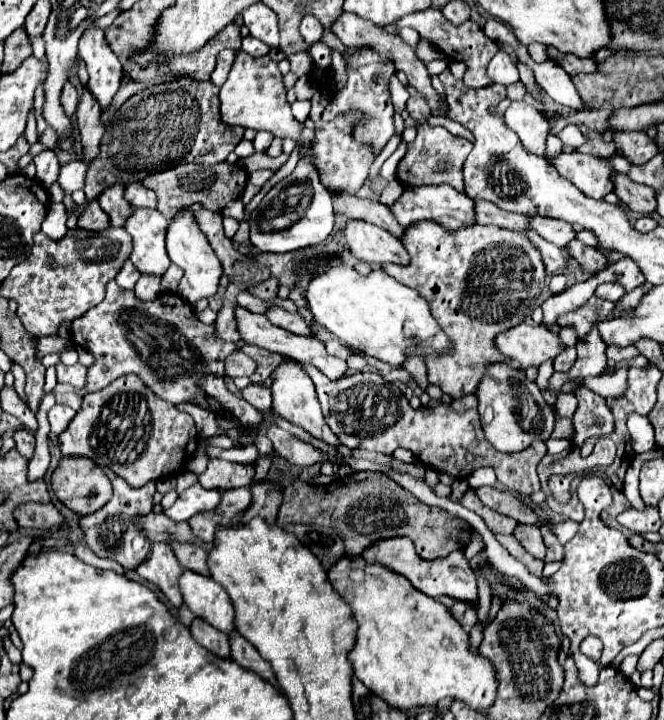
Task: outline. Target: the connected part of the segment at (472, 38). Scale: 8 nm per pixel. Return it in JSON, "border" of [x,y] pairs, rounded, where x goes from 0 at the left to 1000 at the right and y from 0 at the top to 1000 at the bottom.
{"border":[[[645,13],[645,15],[633,15],[627,21],[611,21],[608,26],[602,26],[602,32],[596,32],[596,38],[620,38],[627,40],[636,51],[642,51],[648,60],[660,63],[660,68],[666,68],[666,74],[681,82],[681,85],[696,85],[702,88],[702,104],[699,104],[699,115],[705,121],[723,124],[723,121],[735,121],[744,118],[744,113],[732,104],[732,93],[738,88],[738,82],[747,76],[750,63],[735,54],[729,49],[729,43],[714,32],[714,29],[702,29],[696,35],[681,35],[663,15]]]}

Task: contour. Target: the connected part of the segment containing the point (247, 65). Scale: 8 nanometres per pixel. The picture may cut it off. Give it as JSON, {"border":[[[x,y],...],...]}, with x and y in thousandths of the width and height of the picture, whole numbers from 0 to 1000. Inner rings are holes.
{"border":[[[361,71],[355,82],[355,93],[349,93],[343,113],[331,121],[331,160],[334,168],[343,174],[358,174],[367,179],[383,179],[383,182],[404,182],[416,190],[440,190],[458,204],[461,215],[470,221],[470,185],[464,179],[452,179],[452,171],[443,168],[437,146],[431,140],[431,121],[428,121],[428,107],[419,96],[419,88],[410,85],[404,76],[386,82],[380,76],[367,76]]]}

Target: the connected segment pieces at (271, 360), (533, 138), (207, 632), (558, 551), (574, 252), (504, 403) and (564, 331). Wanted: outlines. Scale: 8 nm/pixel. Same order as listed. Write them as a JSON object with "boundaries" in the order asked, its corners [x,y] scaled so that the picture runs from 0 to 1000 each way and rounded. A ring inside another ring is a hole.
{"boundaries":[[[[364,479],[364,488],[389,504],[386,518],[377,524],[380,532],[392,532],[392,529],[398,529],[401,524],[407,524],[407,521],[413,518],[416,507],[428,501],[425,493],[410,490],[410,488],[404,488],[404,485],[395,485],[395,482],[386,482],[386,479]]],[[[771,140],[768,149],[762,151],[765,163],[765,176],[786,193],[789,204],[807,215],[819,215],[822,210],[822,190],[828,182],[825,165],[819,151],[795,146],[789,140]]],[[[292,860],[289,871],[286,871],[289,885],[316,907],[322,907],[331,915],[346,915],[346,890],[340,879],[331,879],[328,874],[319,874],[313,865],[307,865],[304,860]]],[[[816,732],[816,746],[819,746],[819,754],[822,754],[822,774],[819,774],[819,782],[828,782],[828,779],[846,779],[849,776],[849,760],[840,754],[837,743],[831,743],[831,738],[825,738],[825,732]]],[[[870,332],[858,335],[858,340],[855,340],[855,354],[864,357],[864,360],[877,368],[877,374],[883,374],[883,376],[901,379],[904,374],[910,374],[910,371],[916,368],[916,365],[913,365],[913,354],[910,354],[904,346],[886,343],[886,340],[873,338]]],[[[762,504],[735,510],[717,551],[723,557],[720,571],[726,579],[726,596],[732,610],[759,629],[780,629],[798,621],[801,613],[825,613],[834,596],[837,574],[819,557],[813,540],[804,529],[795,529],[789,515],[771,515]]],[[[846,454],[842,463],[845,476],[852,482],[852,479],[864,479],[867,485],[867,476],[870,474],[870,463],[864,454]]]]}

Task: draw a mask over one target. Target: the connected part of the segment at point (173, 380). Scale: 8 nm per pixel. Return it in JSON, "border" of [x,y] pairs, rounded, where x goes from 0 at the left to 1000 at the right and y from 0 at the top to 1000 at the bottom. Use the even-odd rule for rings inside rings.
{"border":[[[166,390],[160,396],[160,413],[151,424],[130,432],[120,443],[111,443],[108,474],[117,482],[133,485],[145,493],[145,504],[133,513],[130,543],[151,543],[151,540],[163,538],[169,529],[175,529],[178,524],[202,518],[217,529],[217,535],[223,540],[229,540],[235,549],[241,549],[241,554],[247,554],[253,560],[283,557],[283,549],[295,549],[295,543],[301,543],[295,538],[295,529],[301,524],[307,524],[313,518],[337,521],[337,499],[346,490],[361,488],[361,479],[343,476],[343,474],[334,474],[331,468],[325,468],[325,451],[307,451],[295,440],[289,426],[283,421],[277,421],[277,415],[271,415],[268,410],[241,410],[241,415],[235,415],[229,421],[211,421],[205,415],[202,404],[187,404],[172,390]]]}

